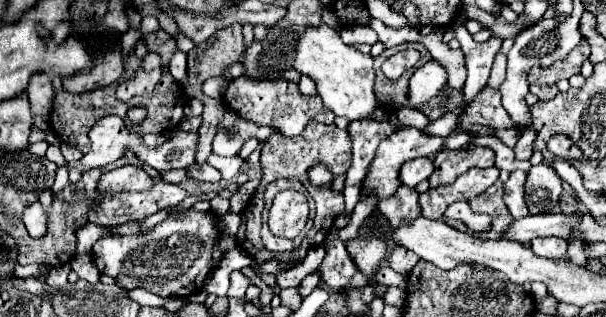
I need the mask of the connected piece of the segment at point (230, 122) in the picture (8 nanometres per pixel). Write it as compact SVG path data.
M225 108L223 120L219 124L219 132L213 140L213 154L237 156L247 138L255 136L257 140L267 140L267 136L273 136L273 132L275 132L275 128L271 128L271 126L255 128L255 124L235 116L235 112L227 112L227 108Z

